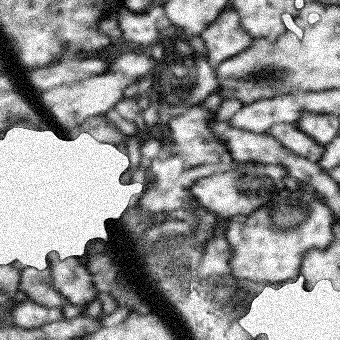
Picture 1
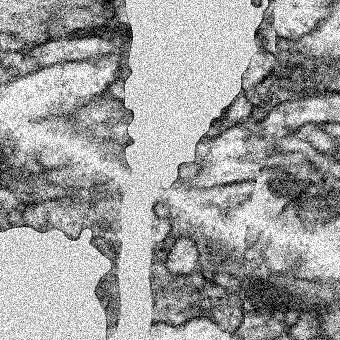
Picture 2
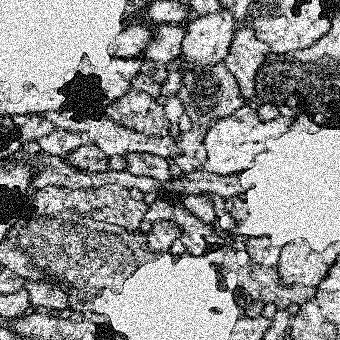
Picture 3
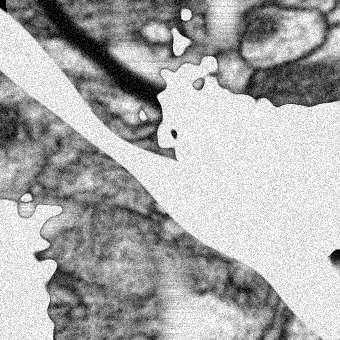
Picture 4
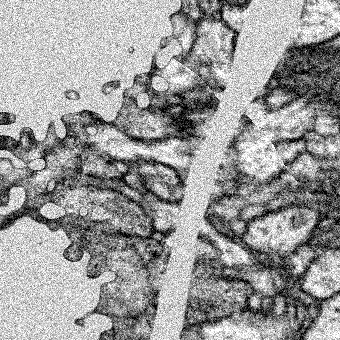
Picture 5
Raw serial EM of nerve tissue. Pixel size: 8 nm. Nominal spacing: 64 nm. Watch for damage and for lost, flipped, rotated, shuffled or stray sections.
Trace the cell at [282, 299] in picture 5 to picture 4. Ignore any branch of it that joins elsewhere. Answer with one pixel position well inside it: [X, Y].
[259, 296]

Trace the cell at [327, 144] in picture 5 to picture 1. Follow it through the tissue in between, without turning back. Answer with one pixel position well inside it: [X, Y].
[324, 129]

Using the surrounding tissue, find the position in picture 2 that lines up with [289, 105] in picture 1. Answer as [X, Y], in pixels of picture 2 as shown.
[318, 104]

